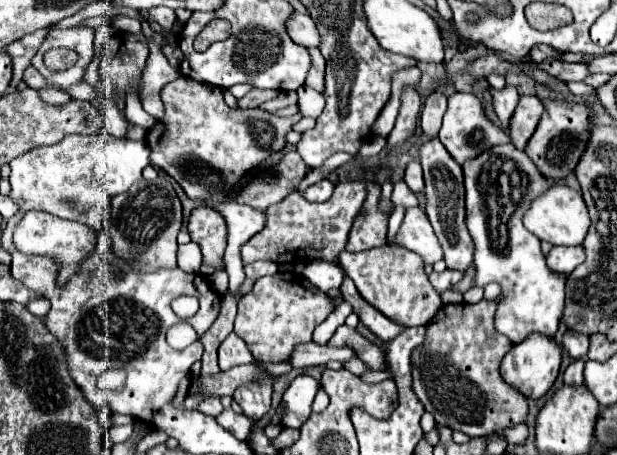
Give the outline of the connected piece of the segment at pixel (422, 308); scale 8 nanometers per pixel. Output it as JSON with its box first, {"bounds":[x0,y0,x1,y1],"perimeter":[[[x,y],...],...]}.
{"bounds":[340,244,442,328],"perimeter":[[[384,244],[380,248],[358,252],[358,254],[342,252],[340,266],[354,280],[358,292],[366,302],[370,302],[378,312],[382,312],[386,318],[394,320],[404,328],[426,326],[428,320],[442,306],[438,292],[430,286],[428,276],[424,272],[424,260],[402,246]]]}

